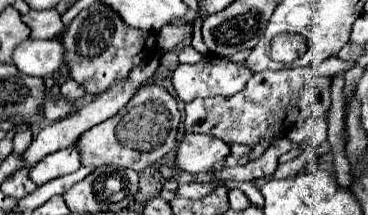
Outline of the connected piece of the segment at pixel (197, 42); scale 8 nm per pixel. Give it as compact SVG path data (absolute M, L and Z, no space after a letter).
M203 17L203 19L199 18L193 22L193 37L192 37L192 46L200 53L205 54L208 52L207 46L203 43L202 34L201 34L201 27L203 24L203 21L207 17Z

